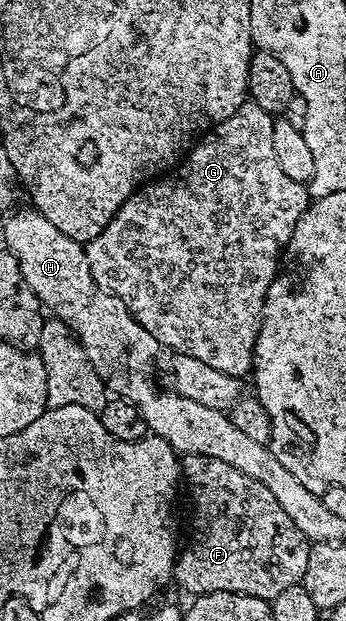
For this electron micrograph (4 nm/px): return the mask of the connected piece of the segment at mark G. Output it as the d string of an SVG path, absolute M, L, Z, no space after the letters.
M243 101L237 108L237 112L233 112L233 116L216 122L202 135L204 138L191 151L188 149L182 155L182 158L184 157L183 163L181 163L181 158L181 161L174 168L168 169L162 176L140 186L134 194L130 194L119 205L119 210L116 211L115 215L107 221L102 232L86 243L85 246L85 250L87 250L85 270L90 281L92 283L95 281L99 285L96 287L100 291L117 298L134 323L148 333L151 338L156 338L160 347L176 354L193 356L193 360L201 360L201 364L207 364L209 368L217 368L221 372L232 374L234 378L240 376L240 364L243 360L246 336L253 324L253 311L259 307L261 288L262 286L271 286L273 275L276 273L274 270L277 270L281 262L281 251L284 249L292 228L295 227L295 219L302 216L309 205L309 195L304 183L289 180L277 168L276 161L273 160L272 125L273 118L268 111L262 110L255 104Z

